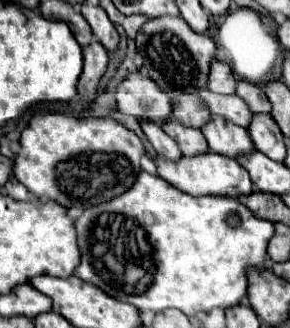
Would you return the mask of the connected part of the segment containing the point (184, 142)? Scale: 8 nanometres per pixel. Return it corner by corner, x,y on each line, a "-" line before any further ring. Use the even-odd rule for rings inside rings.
172,115
162,123
162,129
178,143
178,147
184,155
198,155
198,153
208,151
208,143
206,143
202,131
178,123
178,119
174,119

